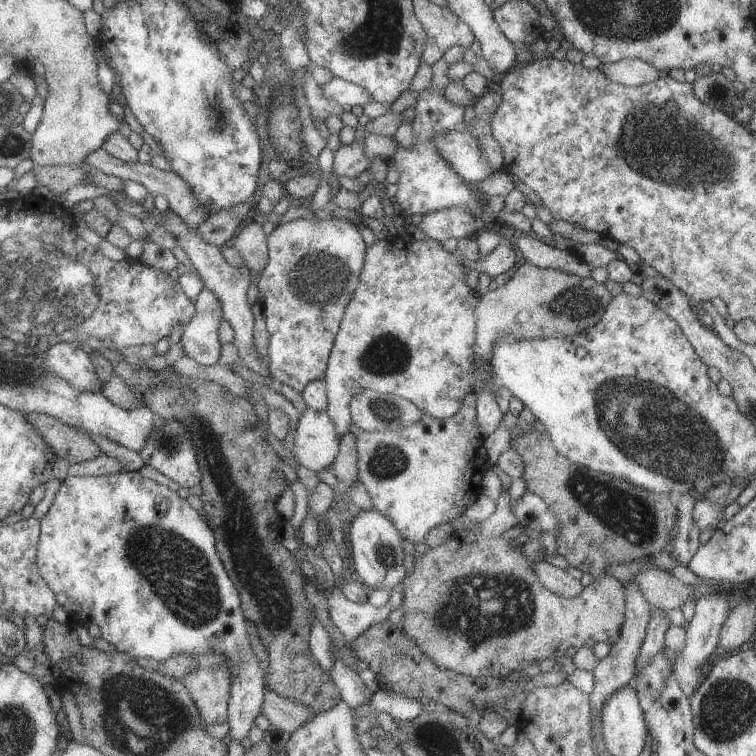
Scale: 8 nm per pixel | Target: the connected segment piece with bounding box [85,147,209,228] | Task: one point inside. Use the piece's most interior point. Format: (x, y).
(181, 200)

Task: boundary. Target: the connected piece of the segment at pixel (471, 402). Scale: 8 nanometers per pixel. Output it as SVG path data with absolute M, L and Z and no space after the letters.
M470 393L464 397L460 410L447 419L437 419L424 413L422 420L401 431L365 431L357 433L358 474L368 491L374 509L388 517L403 538L414 545L425 542L426 534L435 526L450 523L459 516L470 502L481 493L481 482L489 468L483 447L484 436L476 428L477 396Z

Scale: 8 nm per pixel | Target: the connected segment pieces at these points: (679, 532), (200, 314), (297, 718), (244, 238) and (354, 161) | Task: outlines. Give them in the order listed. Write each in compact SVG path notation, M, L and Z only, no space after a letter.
M686 491L679 495L677 505L676 530L672 536L672 553L670 553L682 565L687 565L696 554L701 545L698 539L701 530L693 517L693 508L699 494L696 491Z
M204 287L195 298L197 313L184 326L181 337L183 354L202 366L220 362L219 326L223 320L222 306L218 297Z
M265 689L261 714L264 714L274 726L290 734L315 717L310 707L294 699L280 696L272 689Z
M261 220L244 226L240 234L236 236L233 245L244 259L245 266L249 270L261 273L269 261L267 236L262 229Z
M354 140L334 151L333 174L338 178L354 178L370 168L364 141Z

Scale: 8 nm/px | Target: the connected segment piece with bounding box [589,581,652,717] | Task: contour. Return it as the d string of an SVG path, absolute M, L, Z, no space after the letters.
M630 581L625 586L625 621L621 628L620 640L611 646L609 654L599 661L598 666L593 670L595 685L593 692L589 694L589 701L591 702L592 710L597 711L600 717L604 701L617 690L632 685L635 680L637 674L635 660L647 633L651 611L652 607L644 598L638 585Z

